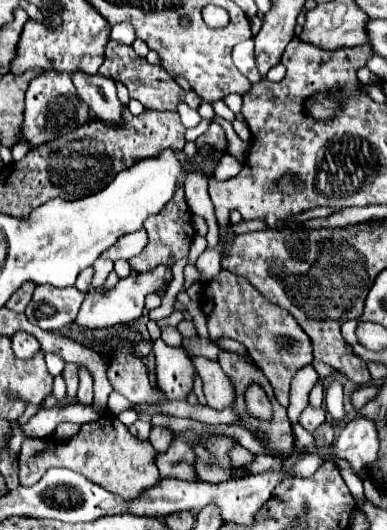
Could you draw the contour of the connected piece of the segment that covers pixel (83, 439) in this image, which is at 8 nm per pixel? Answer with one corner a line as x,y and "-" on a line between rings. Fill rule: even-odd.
105,417
99,421
85,423
83,429
69,441
53,441
54,439
26,438
18,454
19,479
21,485
34,485
51,467
65,467
75,473
85,475
89,481
123,495
125,499
135,499
139,491
145,491
159,479
159,471
155,465
157,451
149,441
139,441
133,437
117,417

